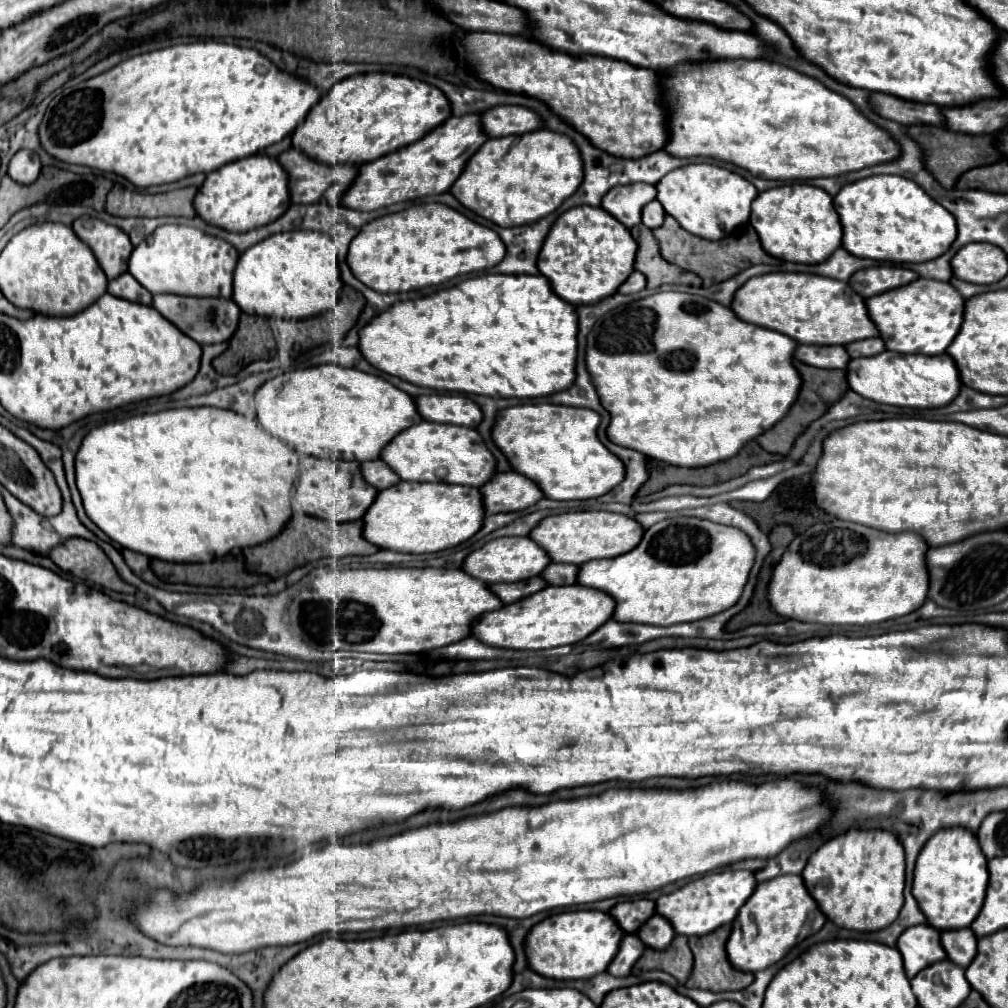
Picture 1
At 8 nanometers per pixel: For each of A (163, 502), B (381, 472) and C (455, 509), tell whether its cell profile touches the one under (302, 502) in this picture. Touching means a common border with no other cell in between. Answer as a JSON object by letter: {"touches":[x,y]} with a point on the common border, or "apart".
{"A":{"touches":[290,492]},"B":{"touches":[366,479]},"C":{"touches":[370,505]}}

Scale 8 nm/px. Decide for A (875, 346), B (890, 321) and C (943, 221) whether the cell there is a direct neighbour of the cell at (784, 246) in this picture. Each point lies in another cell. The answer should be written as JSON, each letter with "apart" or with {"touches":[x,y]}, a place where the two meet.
{"A":"apart","B":"apart","C":{"touches":[838,219]}}

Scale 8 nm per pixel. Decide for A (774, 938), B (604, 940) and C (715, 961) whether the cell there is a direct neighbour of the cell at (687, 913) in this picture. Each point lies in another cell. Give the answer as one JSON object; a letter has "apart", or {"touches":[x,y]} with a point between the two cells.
{"A":{"touches":[743,903]},"B":"apart","C":{"touches":[711,931]}}

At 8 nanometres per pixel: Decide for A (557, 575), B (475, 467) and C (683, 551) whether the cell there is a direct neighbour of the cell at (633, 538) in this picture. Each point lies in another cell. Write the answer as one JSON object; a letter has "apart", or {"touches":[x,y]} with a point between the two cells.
{"A":{"touches":[566,563]},"B":"apart","C":{"touches":[617,555]}}

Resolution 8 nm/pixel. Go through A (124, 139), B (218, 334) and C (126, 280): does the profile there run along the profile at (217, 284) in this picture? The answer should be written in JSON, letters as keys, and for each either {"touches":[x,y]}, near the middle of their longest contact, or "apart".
{"A":"apart","B":{"touches":[192,296]},"C":{"touches":[140,282]}}

